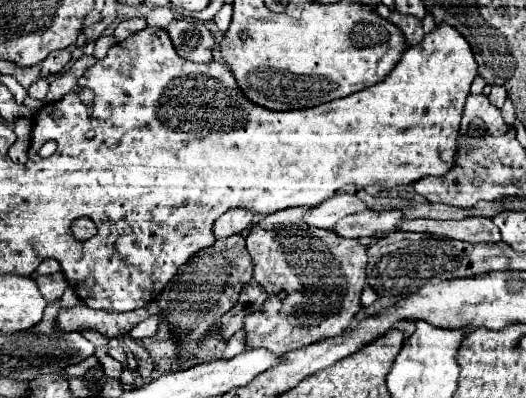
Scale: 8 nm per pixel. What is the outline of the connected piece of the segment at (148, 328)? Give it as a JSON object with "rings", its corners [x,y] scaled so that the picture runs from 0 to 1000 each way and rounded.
{"rings":[[[281,799],[278,809],[266,809],[266,814],[247,834],[247,844],[274,854],[274,849],[297,844],[297,834],[300,834],[300,799]]]}

